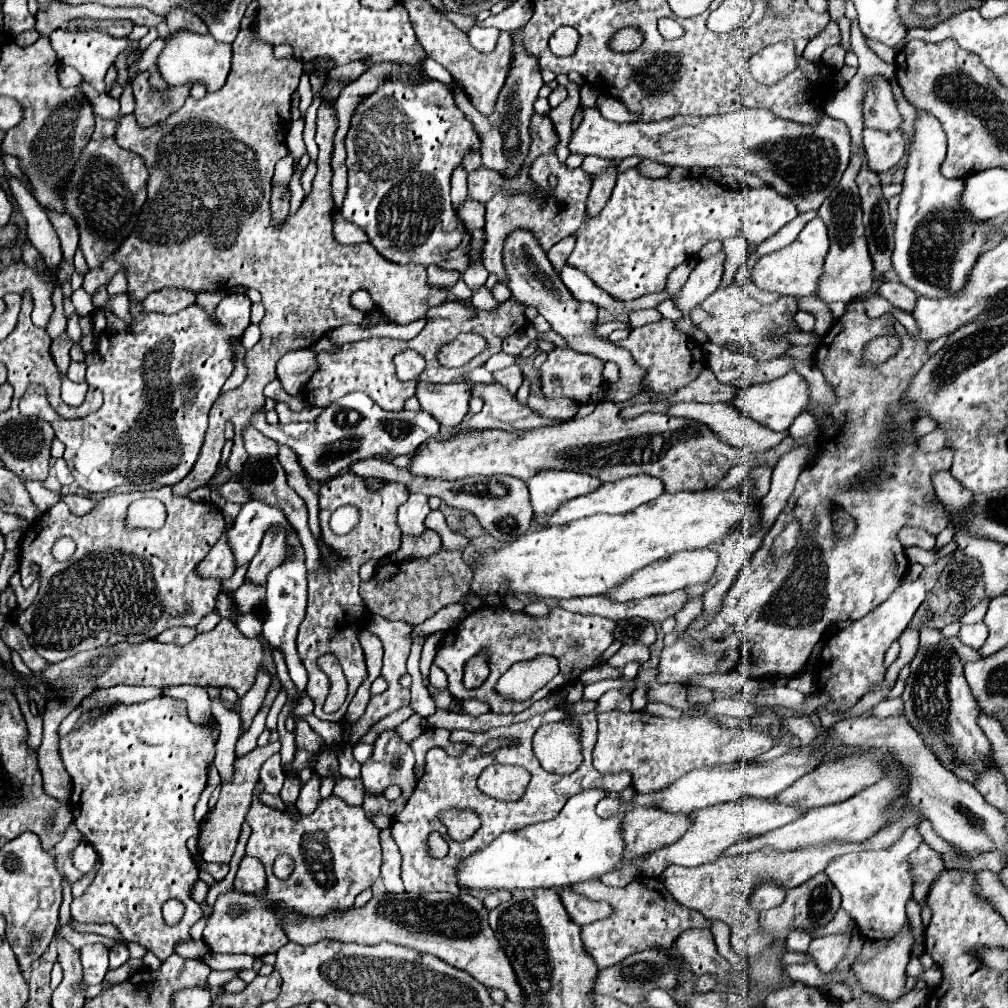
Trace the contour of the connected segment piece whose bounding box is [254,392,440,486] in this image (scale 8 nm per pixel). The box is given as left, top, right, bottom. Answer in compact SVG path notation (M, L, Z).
M354 392L340 398L338 402L326 406L314 424L284 424L270 426L264 420L264 410L254 414L254 428L258 428L268 438L278 444L286 444L298 456L308 480L314 484L324 484L340 476L352 462L366 458L396 458L402 454L412 454L428 438L436 436L440 430L438 420L428 412L388 412L374 404L366 394Z

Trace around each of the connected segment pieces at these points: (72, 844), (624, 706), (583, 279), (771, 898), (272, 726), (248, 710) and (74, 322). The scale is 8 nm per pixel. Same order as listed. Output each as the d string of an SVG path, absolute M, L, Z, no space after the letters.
M70 824L70 826L66 828L66 832L64 832L64 838L54 846L54 852L56 852L58 856L66 856L66 854L70 854L80 842L82 842L82 834L78 832L78 828L74 828L74 824Z
M610 690L598 700L598 710L622 710L630 712L630 694L622 694L620 690Z
M568 264L562 270L562 282L578 302L592 302L598 308L608 310L610 314L630 314L634 310L648 310L648 308L656 308L666 298L676 298L674 294L668 292L656 292L656 294L640 296L638 300L628 300L628 302L616 300L610 294L602 292L582 270L572 268Z
M760 884L754 894L752 894L752 906L754 910L762 912L766 908L774 908L778 906L786 896L786 890L776 886L776 884Z
M281 688L280 696L274 700L274 704L272 704L270 712L268 712L268 718L266 718L266 730L270 730L268 744L272 744L272 742L276 742L280 738L280 734L278 734L278 714L280 714L284 702L286 702L286 691Z
M260 672L258 678L256 678L256 684L254 688L240 700L240 718L242 718L242 732L246 732L254 720L254 716L258 714L260 710L260 704L266 696L266 690L268 690L268 680L270 676L266 676L266 672Z
M72 312L70 314L70 318L68 318L68 334L70 334L70 338L74 340L74 344L80 344L80 336L82 336L82 332L80 332L80 324L78 324L78 314L76 312Z

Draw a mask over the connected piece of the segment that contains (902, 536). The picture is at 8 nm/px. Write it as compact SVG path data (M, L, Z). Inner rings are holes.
M902 528L902 532L898 532L898 540L904 548L918 546L918 548L924 548L924 550L932 550L934 544L936 544L936 536L930 536L922 528Z

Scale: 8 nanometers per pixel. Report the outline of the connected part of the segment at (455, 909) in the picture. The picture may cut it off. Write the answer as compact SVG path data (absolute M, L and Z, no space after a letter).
M470 892L460 894L382 894L374 896L364 908L348 912L332 912L326 918L298 920L296 914L284 912L282 916L286 934L296 944L316 944L318 940L330 938L338 942L356 942L356 944L378 944L392 942L400 946L414 948L422 954L430 952L454 968L468 972L486 988L500 988L506 992L506 998L522 1004L522 988L516 982L514 970L506 960L504 950L494 938L492 928L488 926L488 910L484 904L474 898Z

